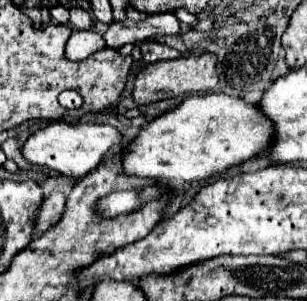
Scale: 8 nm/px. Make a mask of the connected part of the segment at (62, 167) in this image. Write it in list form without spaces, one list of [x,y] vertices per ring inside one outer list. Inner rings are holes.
[[[51,122],[37,132],[33,132],[23,148],[21,154],[27,162],[51,168],[63,176],[85,176],[95,170],[103,158],[103,154],[121,142],[121,134],[117,128],[109,124],[67,124],[67,122]]]

